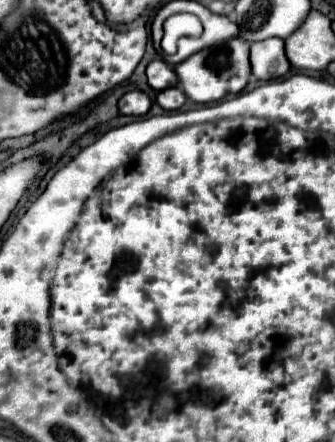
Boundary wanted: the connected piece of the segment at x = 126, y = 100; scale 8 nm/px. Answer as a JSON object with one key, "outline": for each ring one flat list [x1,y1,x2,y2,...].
{"outline":[[131,90,121,96,119,100,119,114,131,114,131,116,143,116,151,108,151,100,141,90]]}

